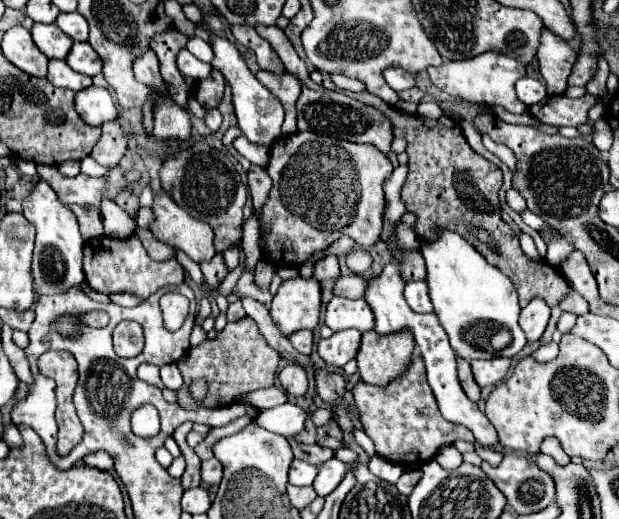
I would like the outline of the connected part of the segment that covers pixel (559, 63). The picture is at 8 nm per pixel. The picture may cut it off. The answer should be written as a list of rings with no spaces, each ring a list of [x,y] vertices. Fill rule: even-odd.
[[[543,28],[541,32],[541,46],[537,50],[539,70],[547,86],[547,94],[563,94],[567,88],[567,78],[571,74],[571,68],[577,60],[575,50],[555,36],[551,30]]]

